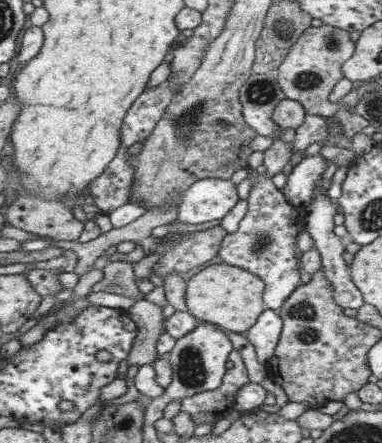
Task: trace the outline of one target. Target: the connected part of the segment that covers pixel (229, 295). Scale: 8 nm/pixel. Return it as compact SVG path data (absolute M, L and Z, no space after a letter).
M227 263L213 264L187 281L185 304L199 321L213 323L231 332L245 332L257 322L258 316L267 308L263 300L264 282L257 275Z

